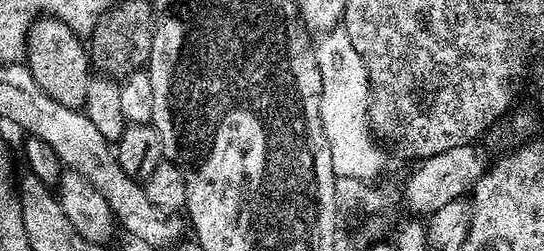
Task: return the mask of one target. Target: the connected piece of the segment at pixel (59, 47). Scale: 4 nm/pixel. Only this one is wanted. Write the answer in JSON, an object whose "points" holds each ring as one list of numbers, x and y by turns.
{"points":[[40,16,30,25,24,62,36,84,60,104,81,109,87,100,92,65,83,39,55,16]]}

